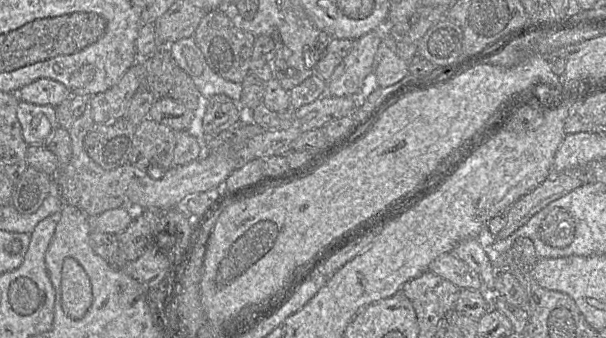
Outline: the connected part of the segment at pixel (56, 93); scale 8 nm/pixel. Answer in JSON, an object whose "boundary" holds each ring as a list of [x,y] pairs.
{"boundary":[[[49,78],[38,79],[17,92],[20,101],[35,105],[58,106],[72,96],[65,85]]]}

